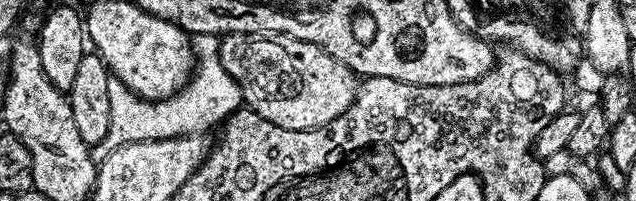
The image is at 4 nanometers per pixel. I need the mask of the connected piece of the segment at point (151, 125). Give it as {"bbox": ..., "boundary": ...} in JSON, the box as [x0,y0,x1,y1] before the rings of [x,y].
{"bbox":[92,33,244,159],"boundary":[[[195,33],[190,38],[190,50],[196,62],[194,72],[184,88],[165,97],[163,101],[145,101],[136,96],[124,83],[111,80],[108,95],[112,99],[112,123],[108,127],[108,135],[96,146],[92,153],[101,159],[114,149],[133,141],[159,141],[173,137],[188,137],[191,133],[205,134],[206,129],[221,126],[226,118],[232,116],[237,109],[243,108],[244,102],[240,87],[228,71],[220,63],[218,50],[219,38],[213,33]]]}

